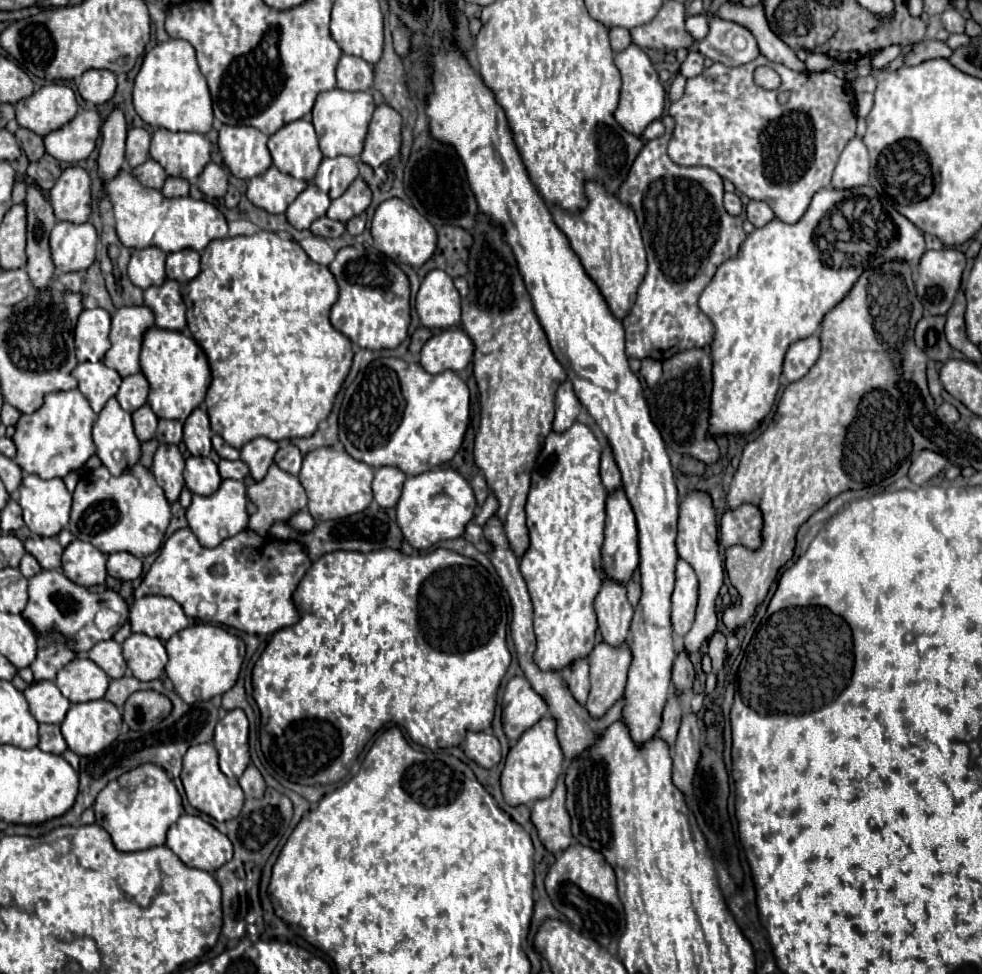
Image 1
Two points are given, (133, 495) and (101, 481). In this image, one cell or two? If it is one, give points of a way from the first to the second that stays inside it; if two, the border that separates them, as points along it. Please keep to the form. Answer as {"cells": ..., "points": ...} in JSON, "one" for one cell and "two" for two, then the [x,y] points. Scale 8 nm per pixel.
{"cells":"one","points":[[111,489]]}

